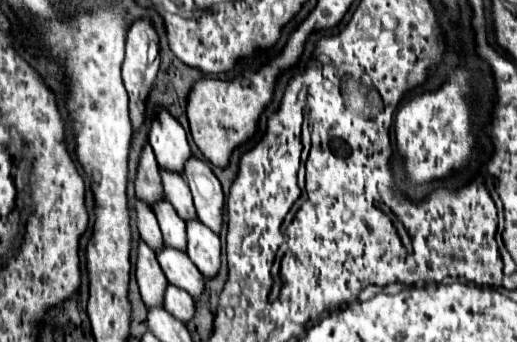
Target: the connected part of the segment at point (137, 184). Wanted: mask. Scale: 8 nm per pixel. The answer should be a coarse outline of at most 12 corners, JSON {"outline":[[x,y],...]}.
{"outline":[[144,142],[134,188],[152,206],[164,198],[158,162]]}

